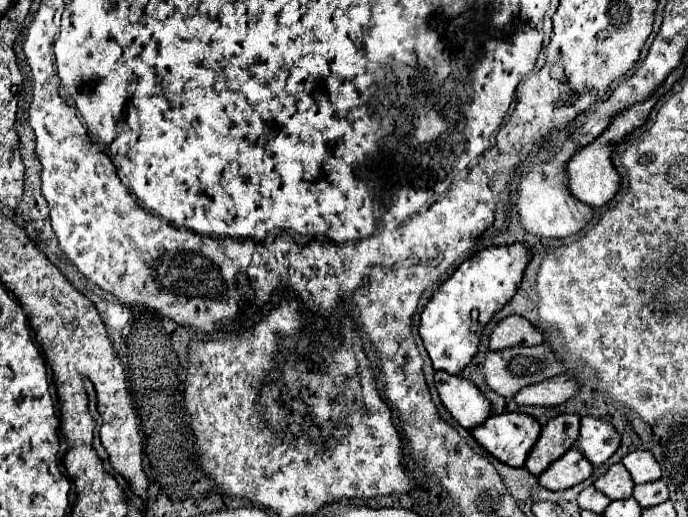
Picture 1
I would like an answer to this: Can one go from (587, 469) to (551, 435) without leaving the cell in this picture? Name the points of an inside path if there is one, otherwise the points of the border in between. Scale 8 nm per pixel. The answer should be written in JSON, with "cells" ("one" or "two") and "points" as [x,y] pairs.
{"cells":"two","points":[[538,478],[539,475],[542,475],[551,466],[551,463],[563,457],[575,445]]}

